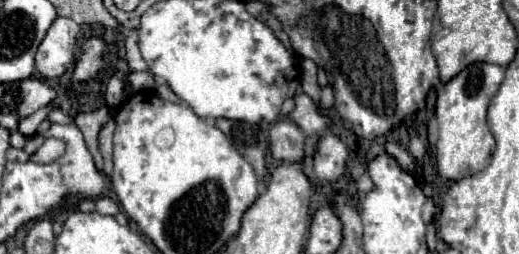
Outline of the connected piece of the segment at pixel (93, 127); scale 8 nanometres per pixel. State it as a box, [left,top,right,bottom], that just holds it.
[75,106,111,170]

